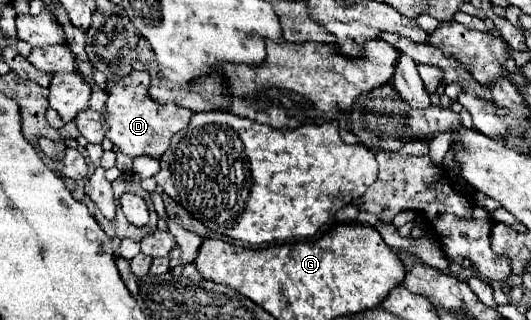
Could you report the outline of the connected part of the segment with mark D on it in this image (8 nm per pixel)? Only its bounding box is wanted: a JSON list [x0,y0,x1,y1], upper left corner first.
[103,71,193,159]

